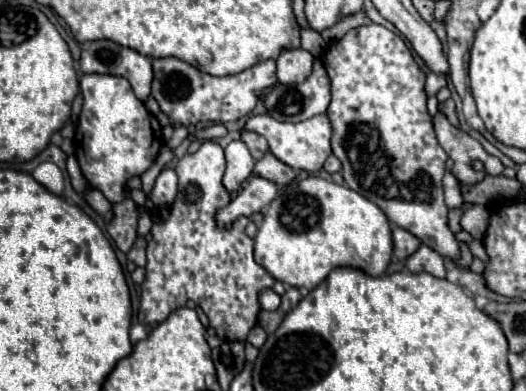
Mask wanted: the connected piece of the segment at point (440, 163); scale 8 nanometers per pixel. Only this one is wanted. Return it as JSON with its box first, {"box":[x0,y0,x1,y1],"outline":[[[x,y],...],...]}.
{"box":[323,25,459,261],"outline":[[[361,25],[351,29],[331,47],[327,47],[323,55],[323,65],[331,79],[331,103],[327,107],[327,117],[333,125],[331,149],[343,165],[341,175],[345,183],[359,195],[365,195],[369,201],[377,203],[377,207],[385,211],[391,223],[407,229],[421,243],[455,261],[459,257],[459,243],[447,227],[449,209],[443,201],[441,183],[445,175],[447,153],[435,137],[433,121],[427,111],[427,75],[413,59],[405,41],[383,25]]]}

